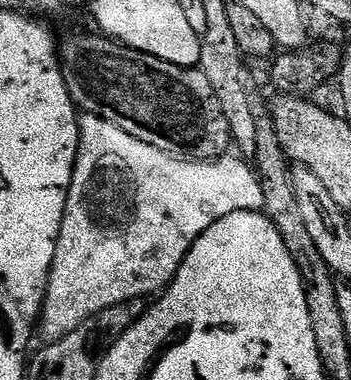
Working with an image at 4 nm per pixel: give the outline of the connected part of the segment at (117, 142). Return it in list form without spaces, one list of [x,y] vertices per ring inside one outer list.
[[[82,114],[79,117],[78,131],[80,132],[80,144],[72,172],[72,184],[68,192],[64,220],[58,233],[58,243],[56,244],[56,254],[52,260],[50,279],[46,285],[46,298],[42,302],[40,311],[40,327],[42,326],[43,339],[46,342],[55,342],[64,336],[68,336],[68,332],[72,332],[80,324],[84,324],[84,320],[88,320],[94,314],[104,312],[104,308],[112,308],[121,302],[146,300],[157,295],[170,285],[170,281],[176,276],[180,264],[186,258],[186,254],[192,248],[194,241],[212,223],[232,212],[240,212],[241,210],[261,211],[264,207],[262,183],[253,165],[241,157],[223,156],[214,159],[212,162],[185,162],[182,158],[173,158],[164,152],[160,152],[160,148],[152,148],[152,144],[144,144],[144,140],[136,140],[136,136],[128,136],[128,132],[116,128],[116,124],[108,124],[108,120],[100,120],[100,116],[92,116],[91,114]]]

